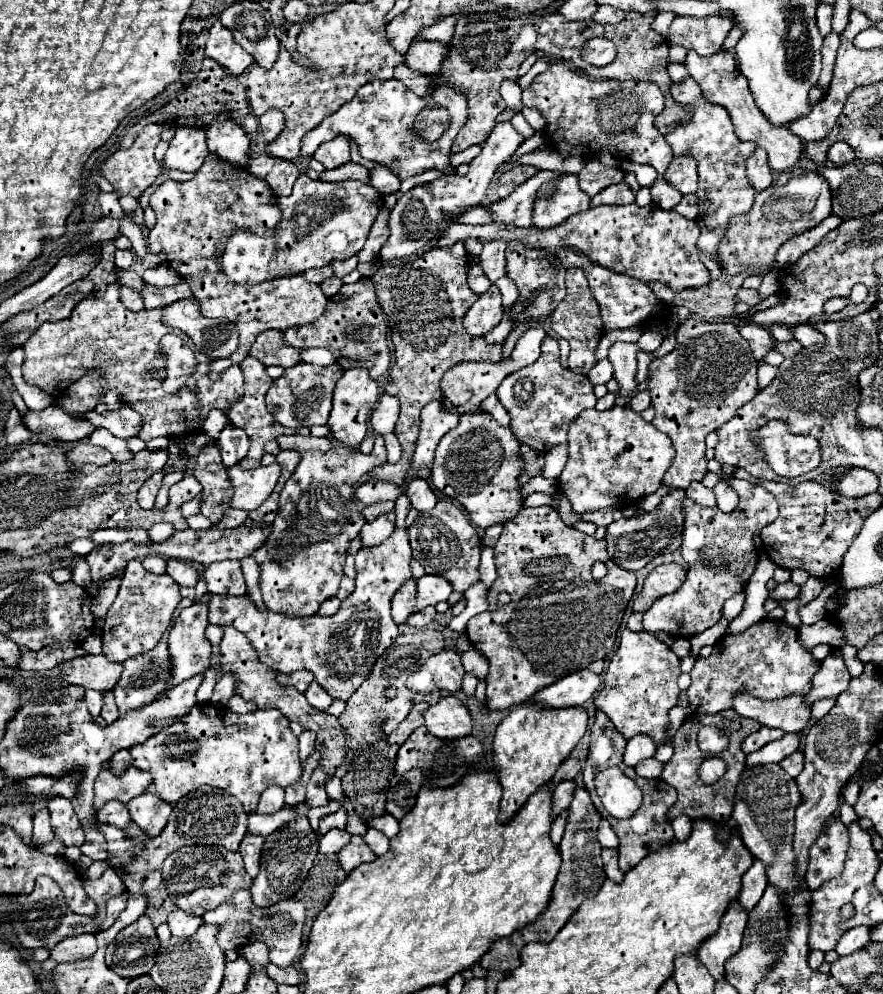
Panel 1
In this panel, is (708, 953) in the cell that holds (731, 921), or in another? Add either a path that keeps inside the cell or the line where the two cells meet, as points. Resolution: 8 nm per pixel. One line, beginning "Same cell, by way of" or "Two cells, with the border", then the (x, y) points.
Same cell, by way of (728, 940)

